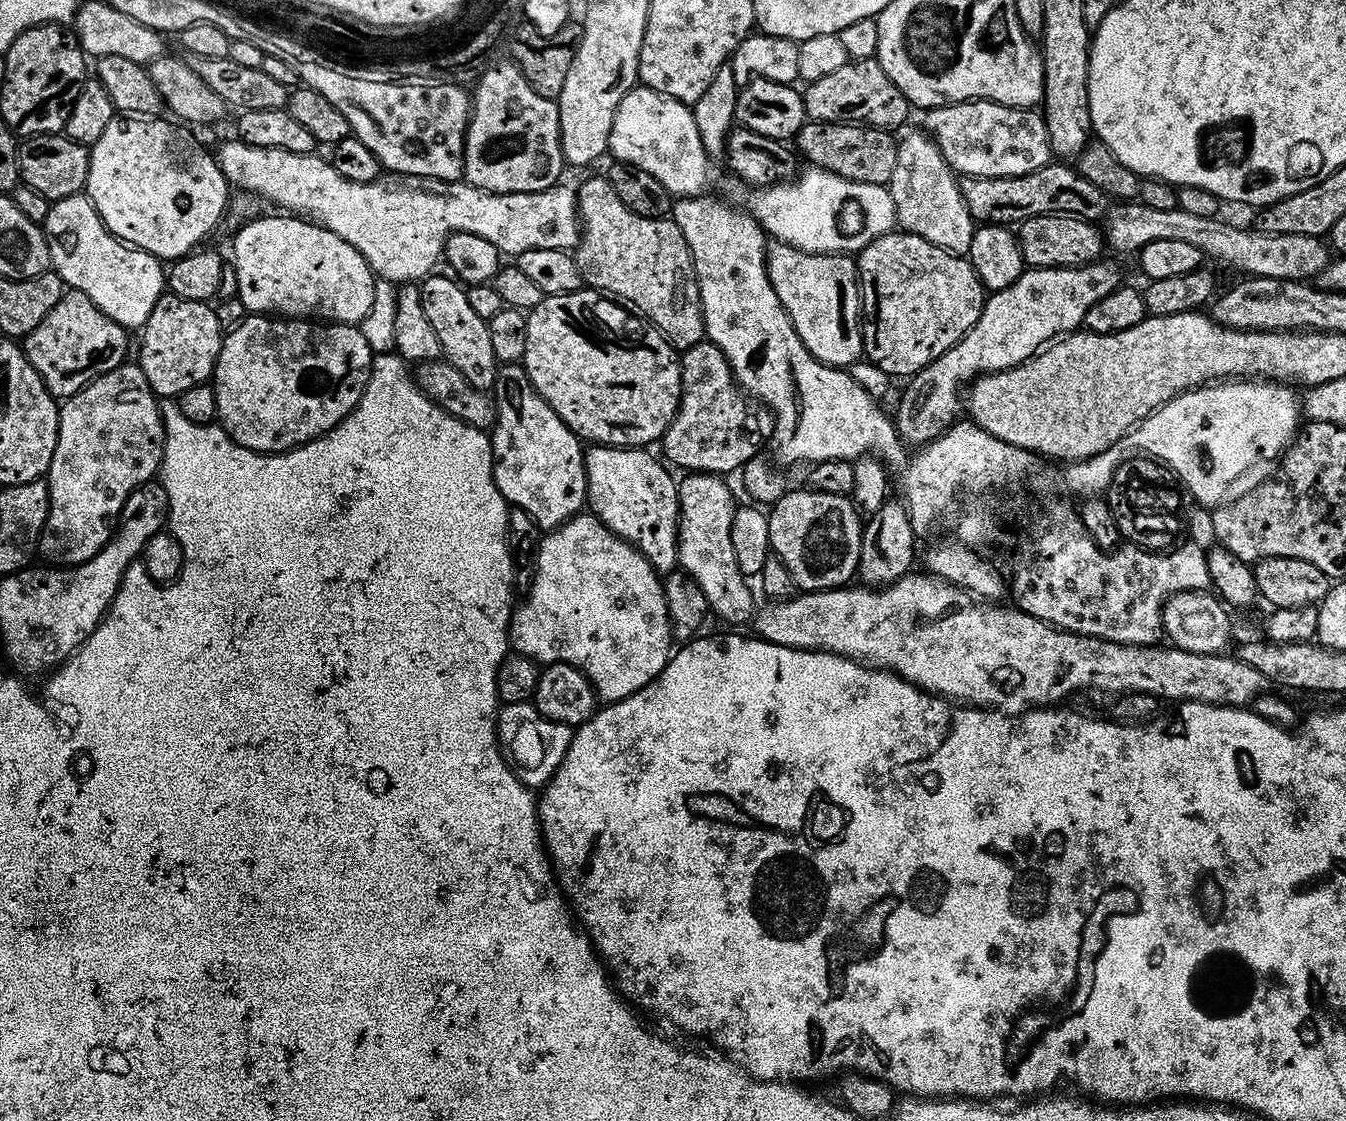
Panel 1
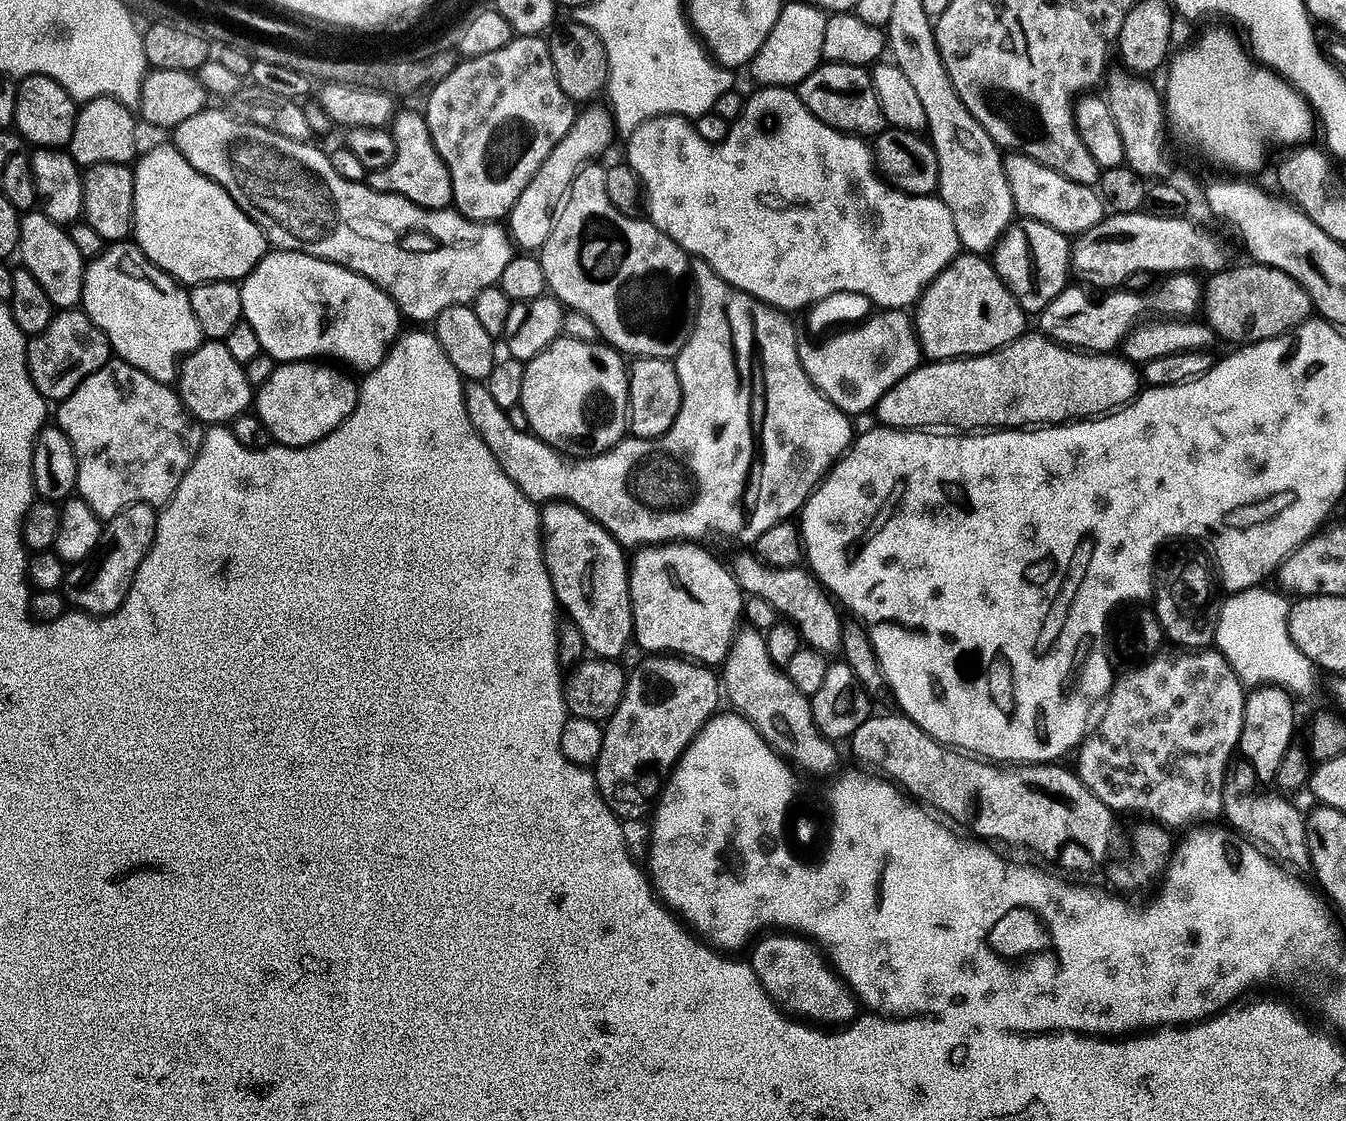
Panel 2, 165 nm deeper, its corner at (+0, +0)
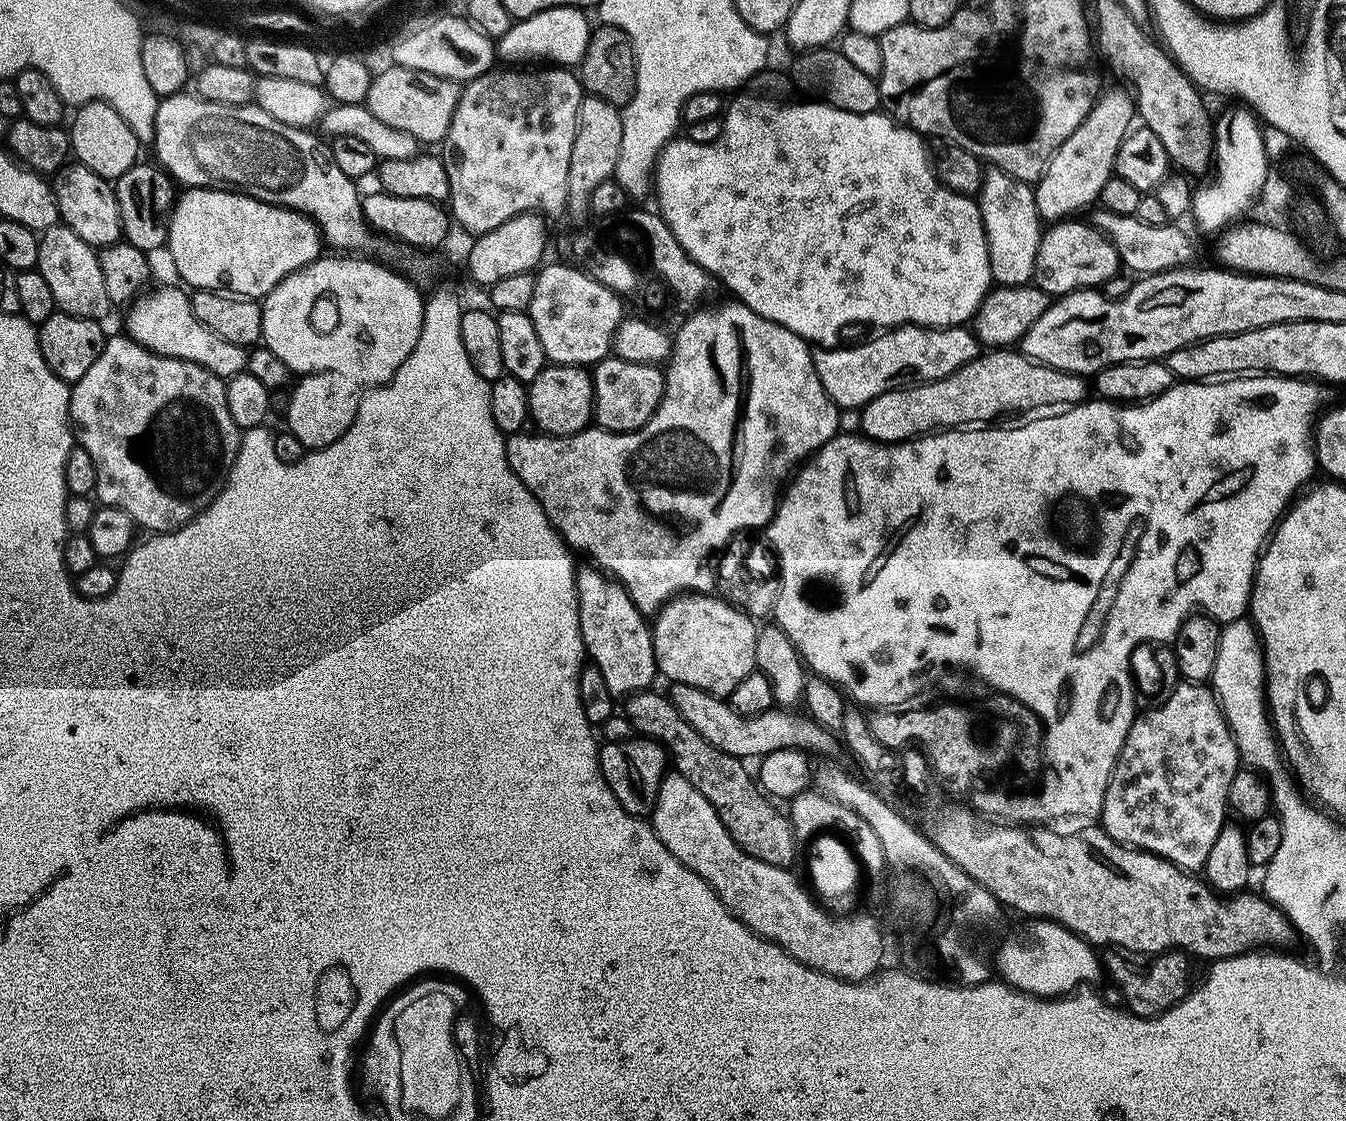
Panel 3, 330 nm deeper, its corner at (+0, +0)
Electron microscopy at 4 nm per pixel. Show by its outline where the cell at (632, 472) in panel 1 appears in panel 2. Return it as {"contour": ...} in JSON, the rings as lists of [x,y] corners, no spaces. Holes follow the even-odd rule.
{"contour":[[[680,541],[676,544],[657,544],[648,548],[639,549],[630,564],[629,576],[631,578],[631,604],[634,610],[633,639],[636,646],[640,646],[646,654],[669,654],[689,659],[695,663],[701,663],[709,667],[723,665],[724,660],[732,648],[736,634],[740,630],[740,620],[744,610],[745,593],[737,584],[735,573],[726,565],[722,564],[712,553],[708,552],[703,545],[691,541]]]}

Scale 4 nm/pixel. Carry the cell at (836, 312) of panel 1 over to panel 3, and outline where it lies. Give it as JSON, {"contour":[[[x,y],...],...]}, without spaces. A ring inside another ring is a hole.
{"contour":[[[906,324],[877,336],[880,336],[877,340],[857,348],[824,346],[813,351],[818,378],[837,408],[862,410],[874,402],[874,398],[894,392],[901,386],[933,384],[942,378],[950,378],[950,374],[962,370],[962,366],[974,362],[982,354],[982,345],[975,331],[964,326],[945,330]]]}

